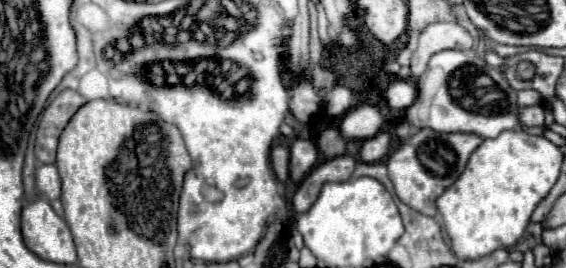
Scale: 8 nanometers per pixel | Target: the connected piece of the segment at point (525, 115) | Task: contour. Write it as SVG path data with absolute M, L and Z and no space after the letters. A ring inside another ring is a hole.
M542 105L518 109L518 121L524 127L542 127L544 125L544 109L542 109Z

